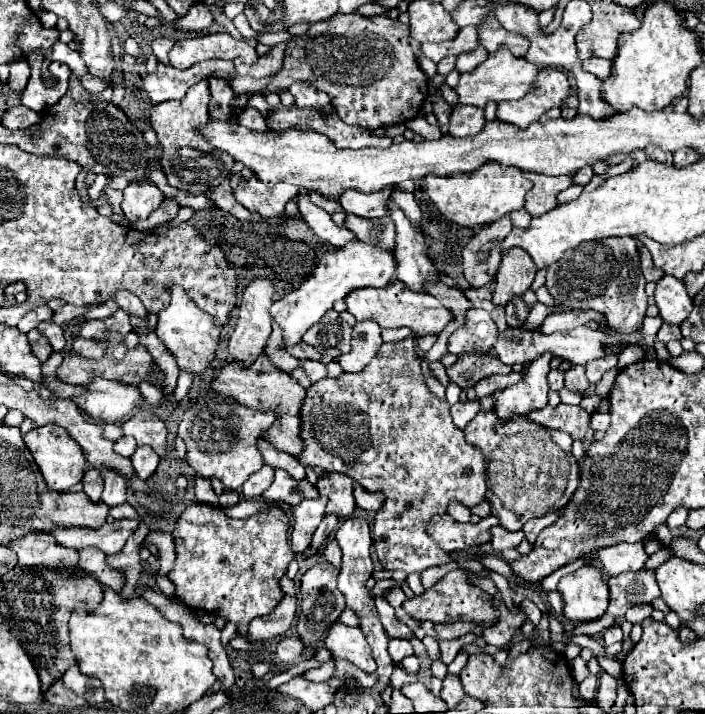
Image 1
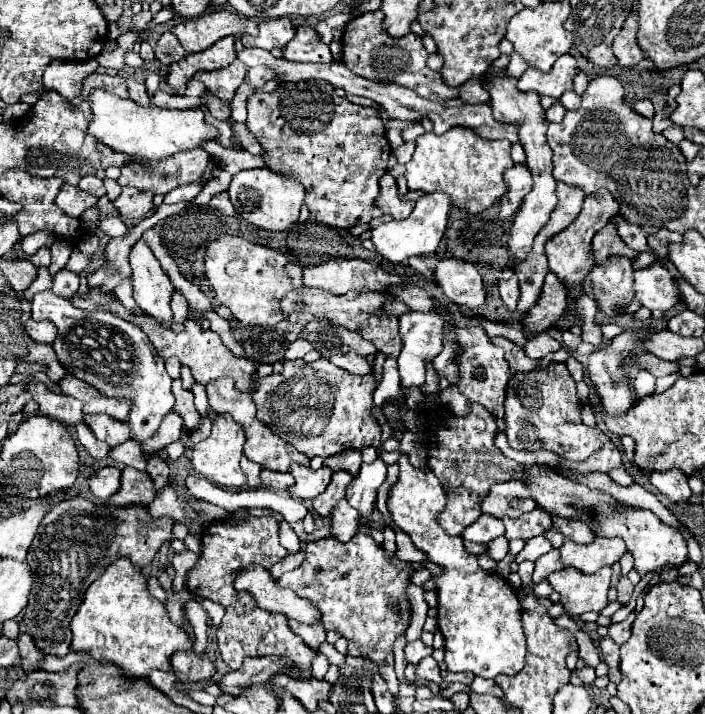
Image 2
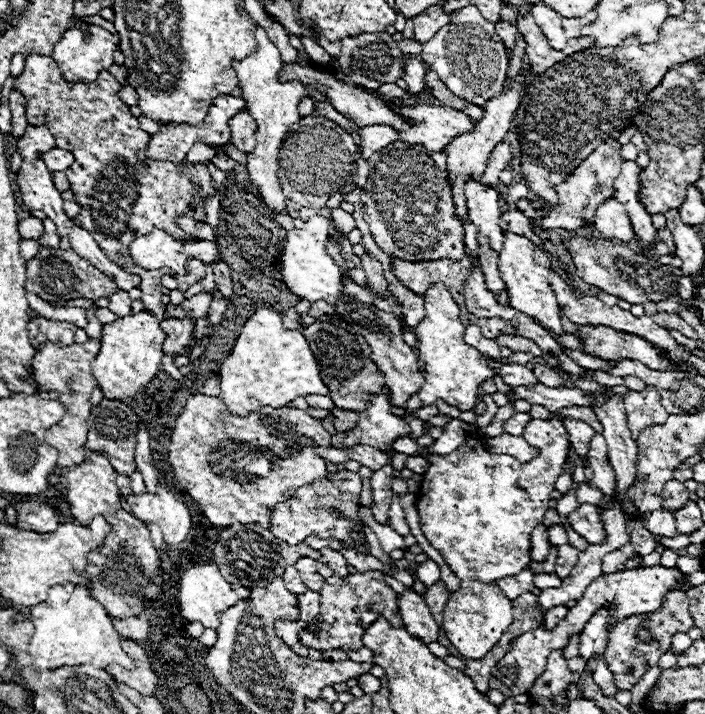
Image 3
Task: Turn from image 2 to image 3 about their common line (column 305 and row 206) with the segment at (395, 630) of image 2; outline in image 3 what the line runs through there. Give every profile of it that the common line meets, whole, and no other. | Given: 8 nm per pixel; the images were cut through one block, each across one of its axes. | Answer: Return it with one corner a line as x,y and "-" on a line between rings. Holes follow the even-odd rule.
608,140
604,144
600,144
600,148
596,148
596,152
592,152
574,172
572,176
568,176
568,180
564,184
560,184
556,188
560,204
554,206
546,206
544,218
542,218
542,228
564,228
564,230
576,230
582,226
584,220
594,222
594,212
596,208
614,196
612,192
612,184
614,178
620,174
620,164
624,162
624,158
620,156
620,144
616,140

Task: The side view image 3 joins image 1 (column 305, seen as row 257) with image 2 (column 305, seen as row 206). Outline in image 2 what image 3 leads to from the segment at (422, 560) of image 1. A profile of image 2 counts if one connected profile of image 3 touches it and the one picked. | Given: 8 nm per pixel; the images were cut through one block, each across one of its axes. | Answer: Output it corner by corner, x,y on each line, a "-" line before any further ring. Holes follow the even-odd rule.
324,358
316,366
304,360
280,360
274,364
270,376
256,382
252,400
258,408
258,418
276,436
284,438
308,458
328,458
344,450
380,446
382,428
372,416
372,394
376,386
374,374
354,376

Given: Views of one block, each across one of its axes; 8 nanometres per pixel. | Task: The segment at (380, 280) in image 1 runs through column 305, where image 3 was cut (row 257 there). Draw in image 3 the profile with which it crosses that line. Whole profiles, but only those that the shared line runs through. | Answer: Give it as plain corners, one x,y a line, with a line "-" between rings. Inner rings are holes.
322,216
310,218
302,230
296,230
296,228
290,230
282,252
282,276
292,294
308,302
326,300
328,304
334,306
342,298
344,278
348,278
350,274
344,272
334,262
334,258
326,252
326,242
328,242
328,222

